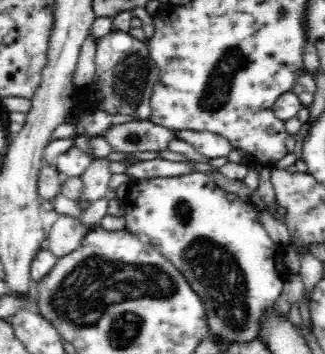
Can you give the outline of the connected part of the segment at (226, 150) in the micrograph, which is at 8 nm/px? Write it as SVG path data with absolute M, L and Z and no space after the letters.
M175 130L175 137L180 141L186 141L188 145L192 145L200 155L211 159L227 157L233 150L225 137L212 132Z

